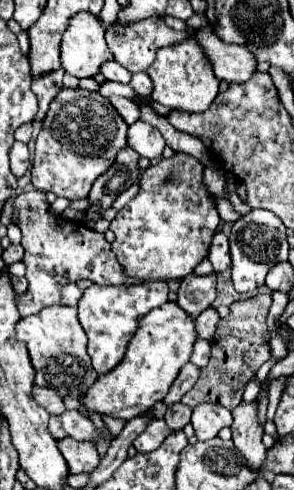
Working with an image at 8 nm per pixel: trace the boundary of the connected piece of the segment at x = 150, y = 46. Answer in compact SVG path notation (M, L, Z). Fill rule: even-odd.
M148 17L130 25L110 25L106 27L106 43L108 49L114 53L114 61L118 61L122 67L126 67L130 73L138 73L138 71L148 71L148 67L154 63L156 57L156 49L178 43L182 39L186 39L188 33L186 31L174 31L168 29L168 25L164 23L162 17Z

